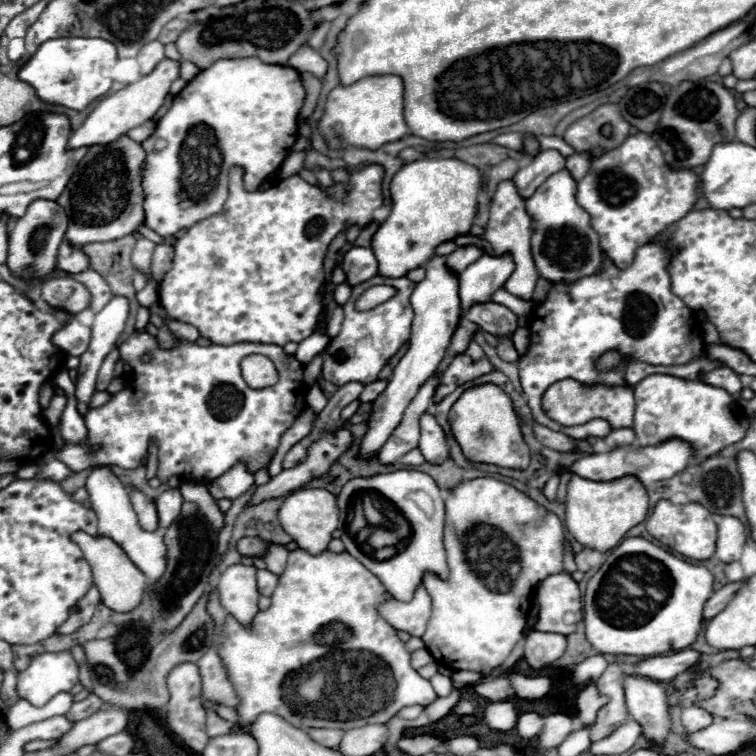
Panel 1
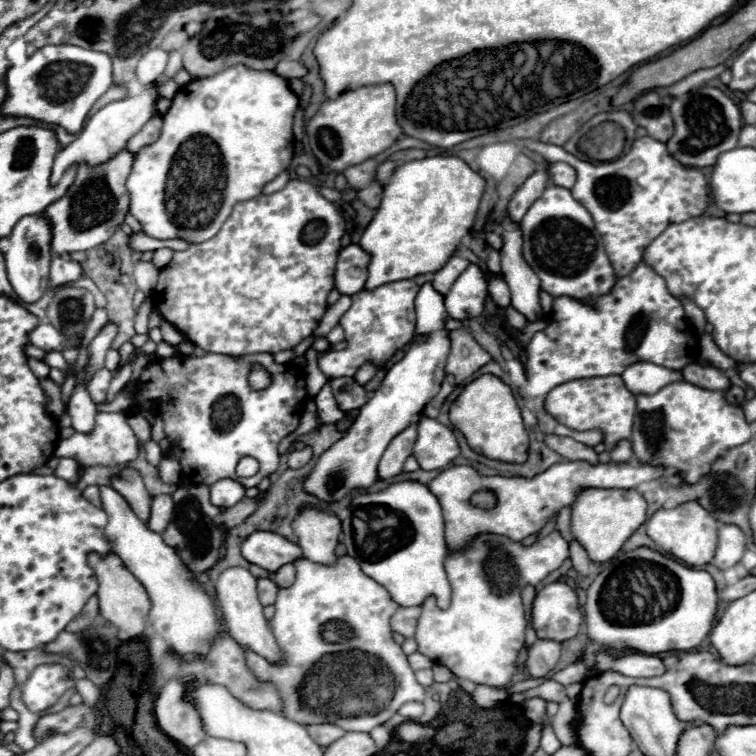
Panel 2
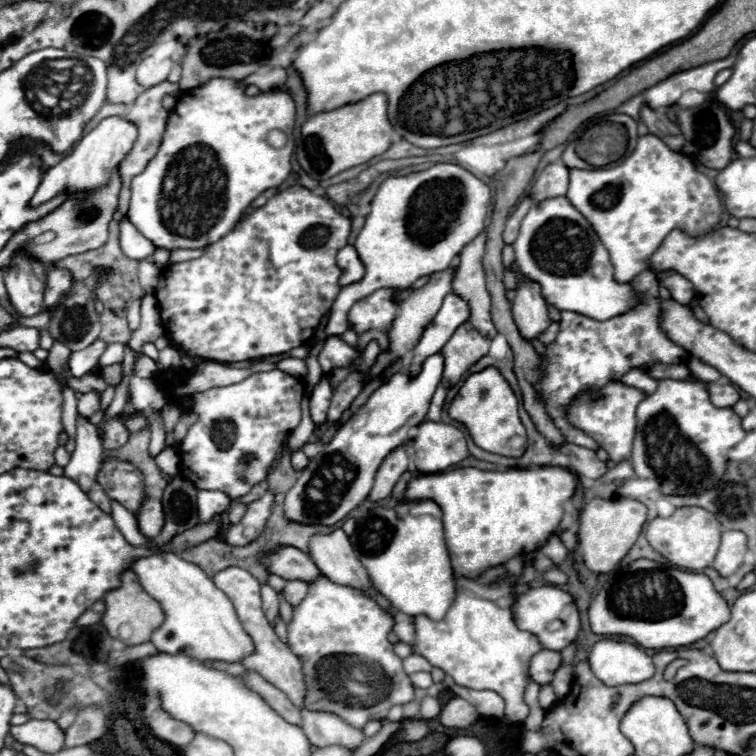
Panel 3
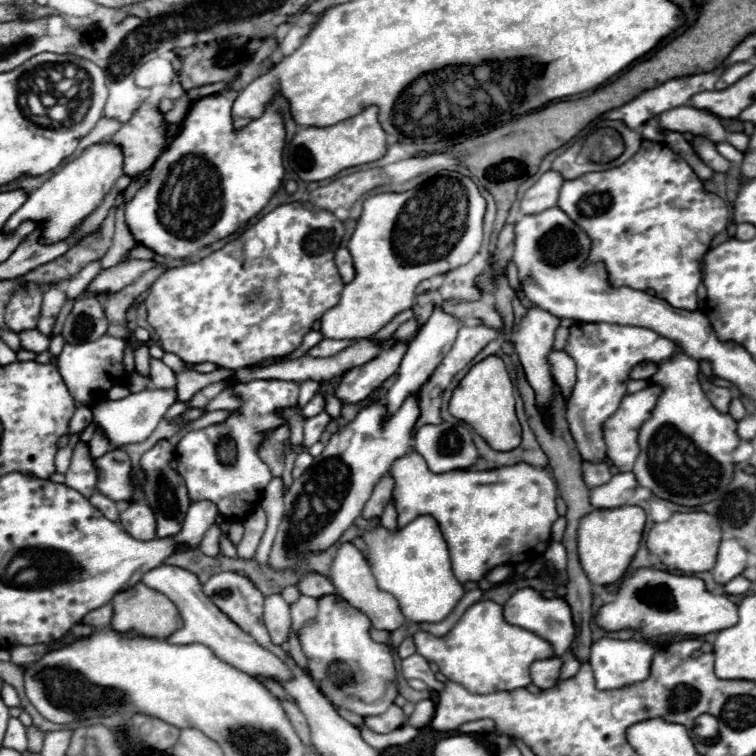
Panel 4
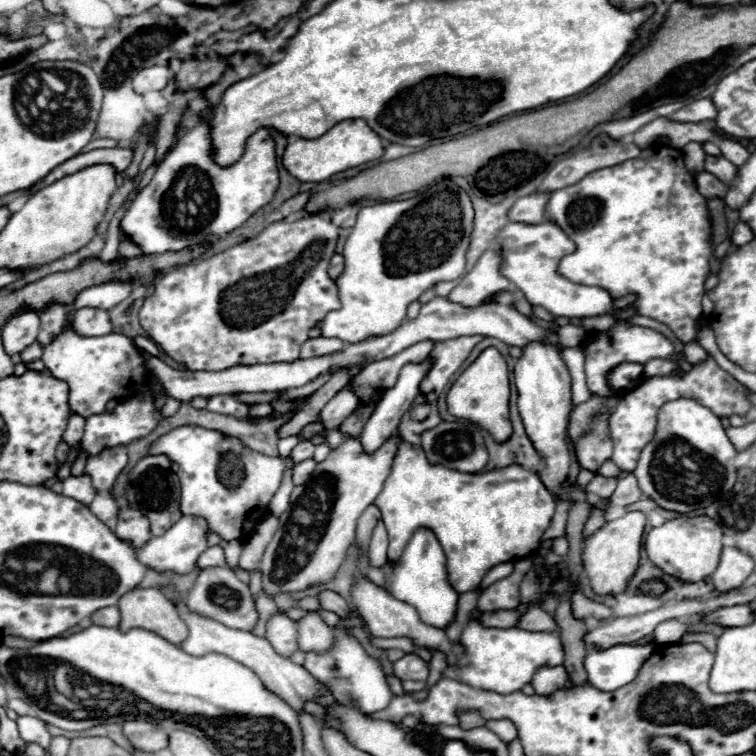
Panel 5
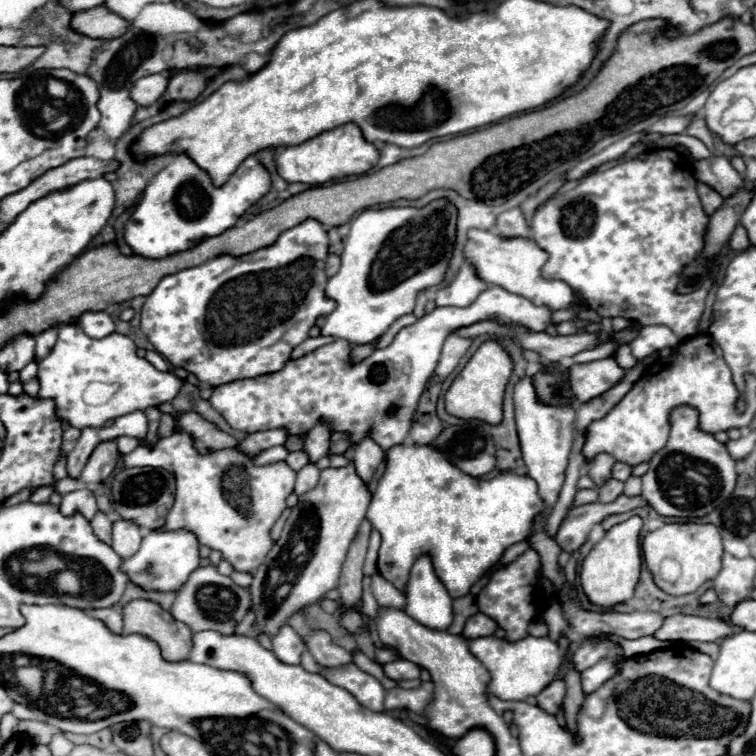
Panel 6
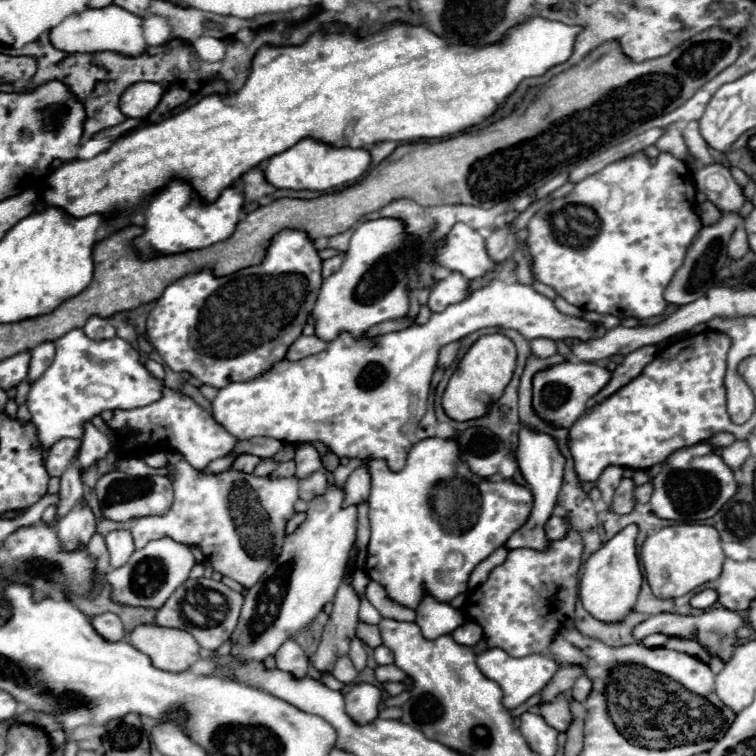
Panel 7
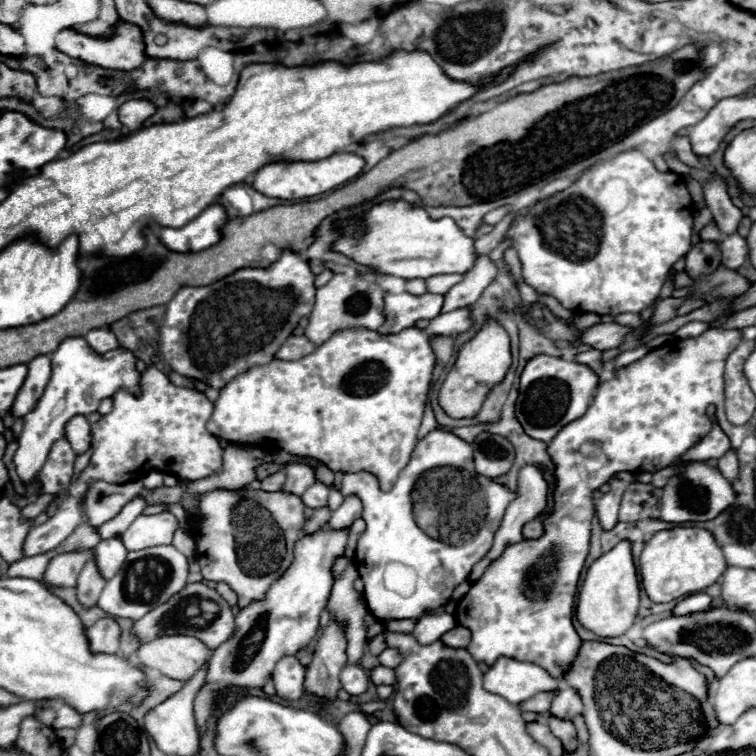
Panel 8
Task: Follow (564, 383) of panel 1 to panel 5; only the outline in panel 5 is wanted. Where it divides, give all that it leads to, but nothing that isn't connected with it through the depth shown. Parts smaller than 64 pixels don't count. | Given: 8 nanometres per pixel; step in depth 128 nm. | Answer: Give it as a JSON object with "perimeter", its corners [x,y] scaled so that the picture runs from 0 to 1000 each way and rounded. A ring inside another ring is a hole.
{"perimeter":[[[937,468],[934,476],[929,476],[923,481],[915,481],[915,487],[910,492],[892,492],[889,497],[862,497],[862,500],[854,500],[839,516],[823,521],[817,537],[804,550],[807,579],[812,585],[810,611],[817,619],[823,619],[825,624],[836,624],[841,619],[849,593],[865,582],[870,542],[881,532],[897,529],[897,526],[915,526],[915,529],[926,532],[929,537],[939,540],[952,553],[968,550],[968,548],[984,550],[992,542],[992,537],[995,537],[992,519],[976,503],[971,503],[963,492],[958,492],[947,481],[942,468]]]}

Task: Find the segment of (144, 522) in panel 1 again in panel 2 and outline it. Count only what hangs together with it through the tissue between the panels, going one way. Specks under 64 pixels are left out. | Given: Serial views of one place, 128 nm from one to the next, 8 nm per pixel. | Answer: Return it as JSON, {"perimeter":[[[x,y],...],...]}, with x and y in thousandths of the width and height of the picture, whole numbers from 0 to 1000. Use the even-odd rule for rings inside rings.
{"perimeter":[[[167,627],[151,630],[151,632],[146,635],[146,643],[148,643],[153,651],[159,651],[159,653],[169,661],[172,672],[177,675],[177,680],[180,680],[188,690],[196,688],[196,677],[198,677],[198,661],[201,661],[201,656],[193,651],[185,627],[183,627],[180,632],[175,632],[175,630],[167,632]]]}

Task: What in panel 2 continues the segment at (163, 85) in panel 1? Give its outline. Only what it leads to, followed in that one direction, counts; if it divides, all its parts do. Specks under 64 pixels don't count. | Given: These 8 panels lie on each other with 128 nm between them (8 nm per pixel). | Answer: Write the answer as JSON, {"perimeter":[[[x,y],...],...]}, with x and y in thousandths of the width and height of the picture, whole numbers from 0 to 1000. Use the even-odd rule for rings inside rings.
{"perimeter":[[[196,111],[185,127],[177,127],[177,130],[164,130],[164,132],[153,132],[153,135],[146,135],[143,140],[138,140],[135,146],[130,146],[124,153],[116,156],[116,161],[111,164],[108,175],[101,180],[101,185],[82,196],[77,204],[74,204],[74,212],[71,212],[71,220],[69,220],[69,246],[77,243],[77,238],[82,235],[82,230],[98,220],[98,217],[116,217],[116,220],[130,220],[130,217],[138,217],[143,214],[146,209],[151,209],[161,196],[167,196],[169,185],[185,175],[185,169],[201,156],[201,146],[204,146],[204,138],[206,138],[206,119],[204,119],[204,111]]]}

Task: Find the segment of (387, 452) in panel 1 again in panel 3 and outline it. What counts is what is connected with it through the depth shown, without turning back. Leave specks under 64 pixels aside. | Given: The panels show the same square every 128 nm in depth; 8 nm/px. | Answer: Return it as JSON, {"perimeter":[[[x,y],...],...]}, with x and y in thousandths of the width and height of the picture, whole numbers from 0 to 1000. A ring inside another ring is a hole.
{"perimeter":[[[534,590],[524,593],[524,598],[516,598],[508,608],[508,614],[500,619],[497,627],[497,638],[495,646],[489,651],[489,664],[505,664],[516,656],[521,640],[526,638],[526,632],[540,622],[540,606],[534,598]]]}

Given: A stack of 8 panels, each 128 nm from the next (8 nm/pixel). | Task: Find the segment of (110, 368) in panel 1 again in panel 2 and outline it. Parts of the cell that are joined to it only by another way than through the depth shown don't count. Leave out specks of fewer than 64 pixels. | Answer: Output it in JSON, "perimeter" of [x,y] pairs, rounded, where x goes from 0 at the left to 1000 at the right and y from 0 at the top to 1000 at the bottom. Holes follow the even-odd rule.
{"perimeter":[[[135,487],[114,505],[114,516],[116,516],[124,534],[135,534],[140,529],[140,516],[143,516],[146,503],[148,503],[148,492]]]}

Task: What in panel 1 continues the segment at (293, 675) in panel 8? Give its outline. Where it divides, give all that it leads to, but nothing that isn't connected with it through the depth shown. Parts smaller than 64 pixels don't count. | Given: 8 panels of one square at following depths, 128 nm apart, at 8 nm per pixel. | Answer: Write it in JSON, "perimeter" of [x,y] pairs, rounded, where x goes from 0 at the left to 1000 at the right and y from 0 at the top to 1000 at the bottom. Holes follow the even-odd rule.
{"perimeter":[[[341,754],[339,765],[341,765],[341,783],[347,788],[360,788],[360,783],[365,780],[368,765],[360,757],[354,757],[354,754]]]}

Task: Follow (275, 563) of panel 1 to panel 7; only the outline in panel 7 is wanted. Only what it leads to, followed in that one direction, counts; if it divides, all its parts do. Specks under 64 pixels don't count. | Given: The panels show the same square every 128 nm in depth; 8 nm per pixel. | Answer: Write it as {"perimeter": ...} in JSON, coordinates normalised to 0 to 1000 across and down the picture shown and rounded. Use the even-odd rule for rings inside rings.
{"perimeter":[[[452,868],[452,870],[444,873],[442,886],[439,886],[439,894],[444,899],[450,899],[452,905],[458,905],[458,907],[474,902],[474,886],[466,881],[466,876],[460,873],[460,868]]]}

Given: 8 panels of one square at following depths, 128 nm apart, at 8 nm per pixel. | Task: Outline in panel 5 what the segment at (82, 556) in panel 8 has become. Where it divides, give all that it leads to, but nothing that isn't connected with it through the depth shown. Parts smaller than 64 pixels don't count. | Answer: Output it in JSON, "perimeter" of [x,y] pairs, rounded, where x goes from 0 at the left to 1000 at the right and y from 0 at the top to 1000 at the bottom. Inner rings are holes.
{"perimeter":[[[108,627],[108,630],[103,630],[103,632],[98,632],[98,630],[87,632],[87,635],[85,635],[85,648],[82,648],[82,653],[85,653],[85,656],[93,656],[93,659],[114,667],[114,669],[119,669],[119,664],[122,664],[124,656],[127,656],[127,648],[124,648],[122,638],[116,635],[116,630]]]}

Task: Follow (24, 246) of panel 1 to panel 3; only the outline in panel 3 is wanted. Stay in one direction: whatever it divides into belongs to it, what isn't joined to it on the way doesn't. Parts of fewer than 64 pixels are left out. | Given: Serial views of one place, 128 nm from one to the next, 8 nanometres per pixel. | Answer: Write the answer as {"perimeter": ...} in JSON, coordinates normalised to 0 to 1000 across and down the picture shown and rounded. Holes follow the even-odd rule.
{"perimeter":[[[29,336],[16,341],[13,354],[5,360],[11,397],[26,418],[48,418],[56,413],[56,394],[61,381],[61,354]]]}

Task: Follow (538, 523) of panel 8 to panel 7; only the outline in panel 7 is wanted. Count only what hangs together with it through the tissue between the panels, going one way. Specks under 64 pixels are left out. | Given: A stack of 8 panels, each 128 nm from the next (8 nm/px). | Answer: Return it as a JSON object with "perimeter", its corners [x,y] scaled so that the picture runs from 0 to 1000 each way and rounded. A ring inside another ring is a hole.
{"perimeter":[[[733,680],[722,696],[720,696],[720,704],[722,704],[722,712],[725,714],[738,714],[738,712],[746,712],[749,701],[754,698],[754,693],[749,688],[743,688],[738,680]]]}

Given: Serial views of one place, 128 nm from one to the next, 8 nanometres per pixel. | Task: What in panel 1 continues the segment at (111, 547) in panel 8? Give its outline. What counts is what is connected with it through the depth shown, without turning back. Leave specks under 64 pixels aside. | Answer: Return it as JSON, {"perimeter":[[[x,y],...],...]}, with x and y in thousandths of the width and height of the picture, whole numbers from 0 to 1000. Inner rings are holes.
{"perimeter":[[[225,646],[225,648],[214,651],[204,664],[209,672],[209,696],[217,701],[238,680],[238,667],[243,664],[243,659],[235,646]]]}

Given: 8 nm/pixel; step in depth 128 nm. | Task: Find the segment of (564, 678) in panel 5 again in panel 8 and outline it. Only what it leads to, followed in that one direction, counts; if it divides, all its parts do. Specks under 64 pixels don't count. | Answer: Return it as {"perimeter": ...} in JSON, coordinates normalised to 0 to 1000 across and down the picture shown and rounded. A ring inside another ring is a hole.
{"perimeter":[[[725,950],[725,960],[730,966],[730,971],[743,981],[746,987],[746,995],[759,995],[765,981],[762,981],[762,966],[759,966],[759,958],[757,955],[749,955],[749,952],[735,952],[735,950]]]}

